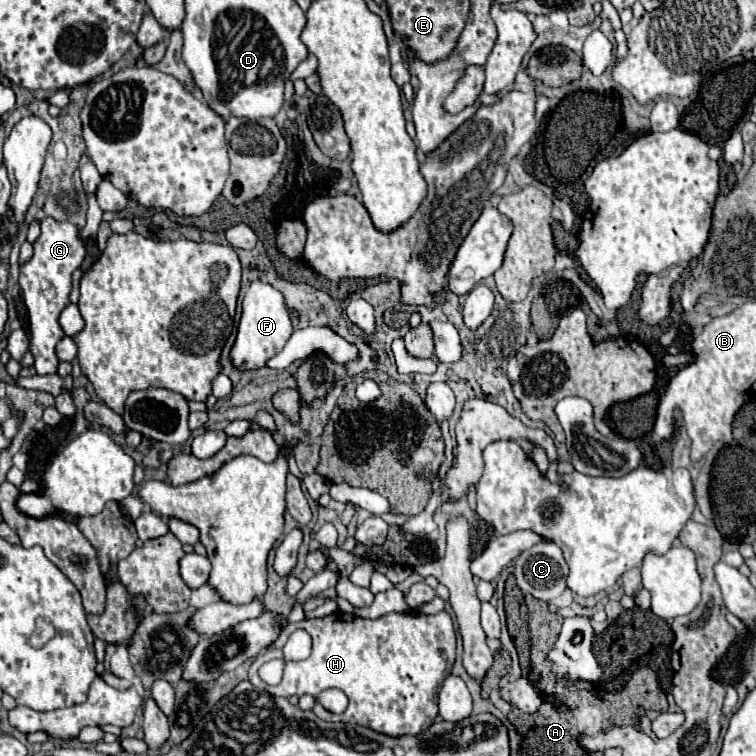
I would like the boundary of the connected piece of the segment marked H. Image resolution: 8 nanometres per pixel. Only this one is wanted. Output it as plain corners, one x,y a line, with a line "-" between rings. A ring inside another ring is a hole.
439,612
435,616
419,616
419,614
385,614
377,620
365,620
353,614
331,614
325,618
305,618
301,622
289,624
277,638
277,642
263,650
249,668
249,682
261,690
267,690
271,696
317,696
325,688
339,688
347,694
349,706
343,714
331,714
321,704
315,704
313,712
327,722
347,722
347,724
359,724
367,726
371,730
377,730
387,736
405,736
405,734
421,734
427,730
427,726
433,724
437,716
437,696
439,686
443,680
451,674
451,666
455,662
455,628
451,622
451,616
447,612
-
297,628
303,628
313,638
313,650
307,660
299,662
287,662
283,668
283,680
277,686
267,686
259,678
259,668
263,662
269,662
271,658
279,658
281,648
287,642
287,636
295,632

